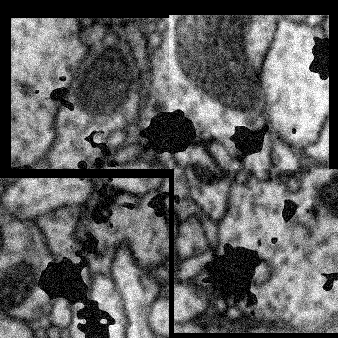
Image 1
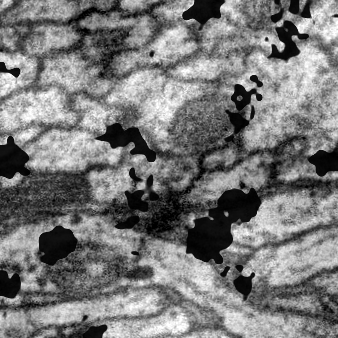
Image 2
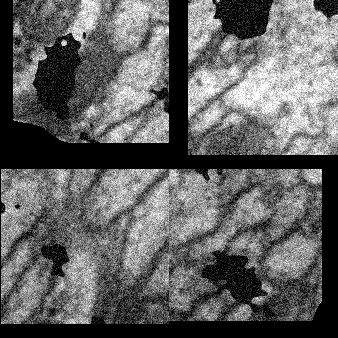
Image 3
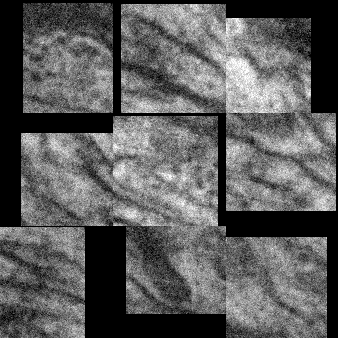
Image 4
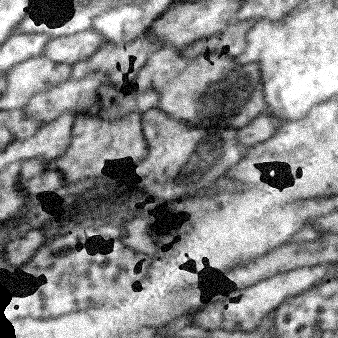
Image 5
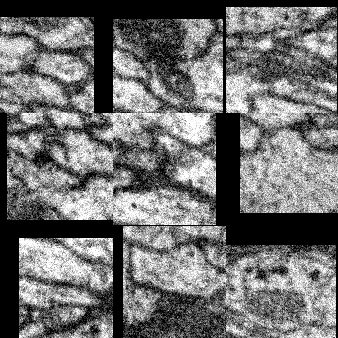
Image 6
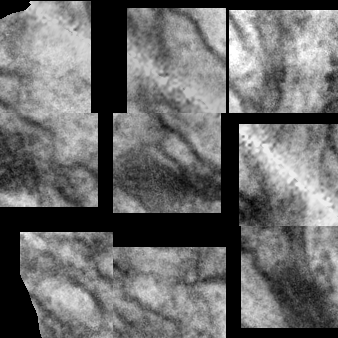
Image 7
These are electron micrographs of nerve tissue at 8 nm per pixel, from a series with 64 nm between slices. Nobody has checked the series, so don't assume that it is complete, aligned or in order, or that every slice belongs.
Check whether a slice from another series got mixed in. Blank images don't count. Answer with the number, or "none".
1

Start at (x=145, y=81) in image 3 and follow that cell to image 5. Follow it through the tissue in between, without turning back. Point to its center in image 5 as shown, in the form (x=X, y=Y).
(x=99, y=146)

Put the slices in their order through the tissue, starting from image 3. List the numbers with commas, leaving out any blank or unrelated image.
3, 2, 7, 6, 4, 5

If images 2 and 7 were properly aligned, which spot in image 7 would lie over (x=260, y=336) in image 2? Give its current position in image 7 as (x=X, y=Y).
(x=322, y=59)

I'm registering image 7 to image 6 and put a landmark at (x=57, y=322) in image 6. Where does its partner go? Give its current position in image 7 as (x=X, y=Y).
(x=273, y=19)

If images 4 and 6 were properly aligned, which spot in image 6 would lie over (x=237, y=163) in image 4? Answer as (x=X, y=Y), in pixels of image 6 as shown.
(x=5, y=57)

